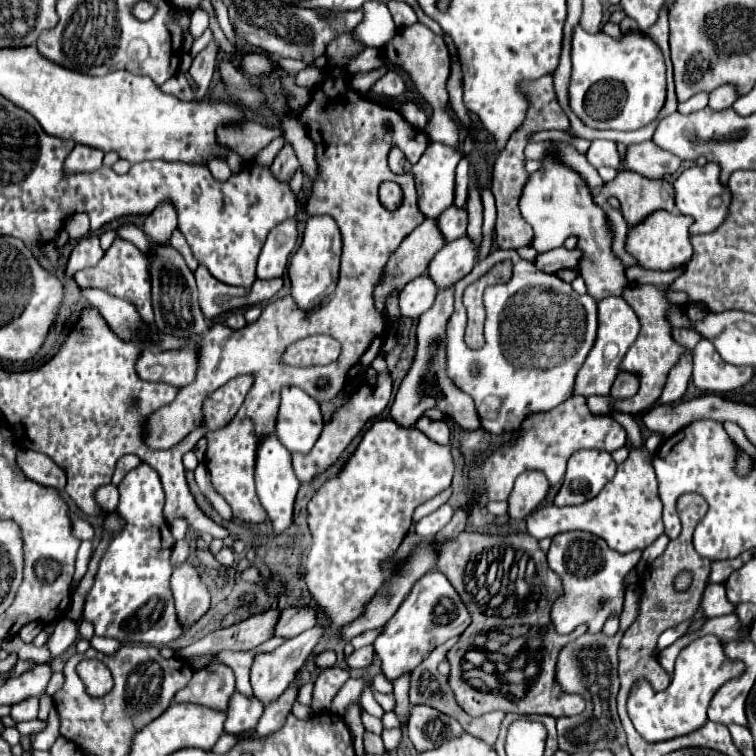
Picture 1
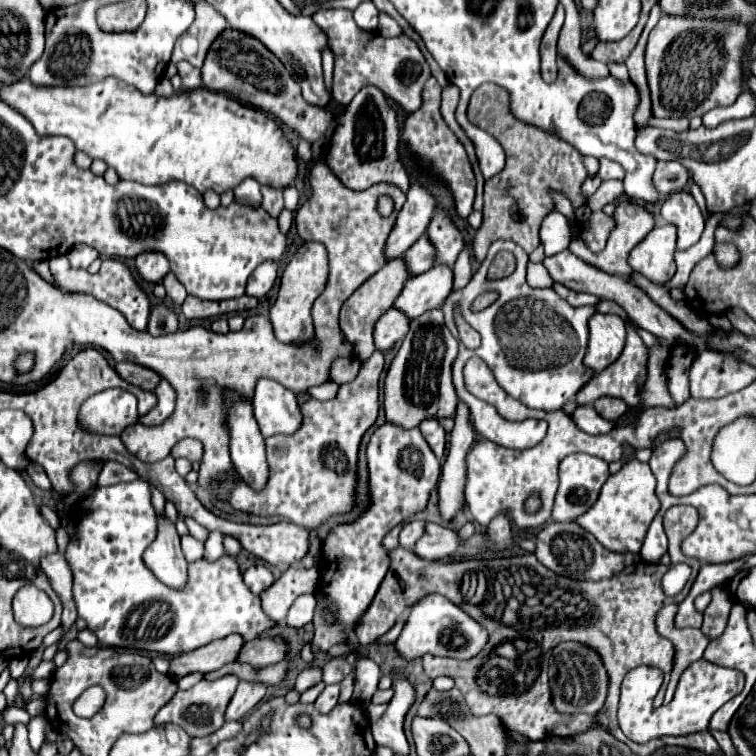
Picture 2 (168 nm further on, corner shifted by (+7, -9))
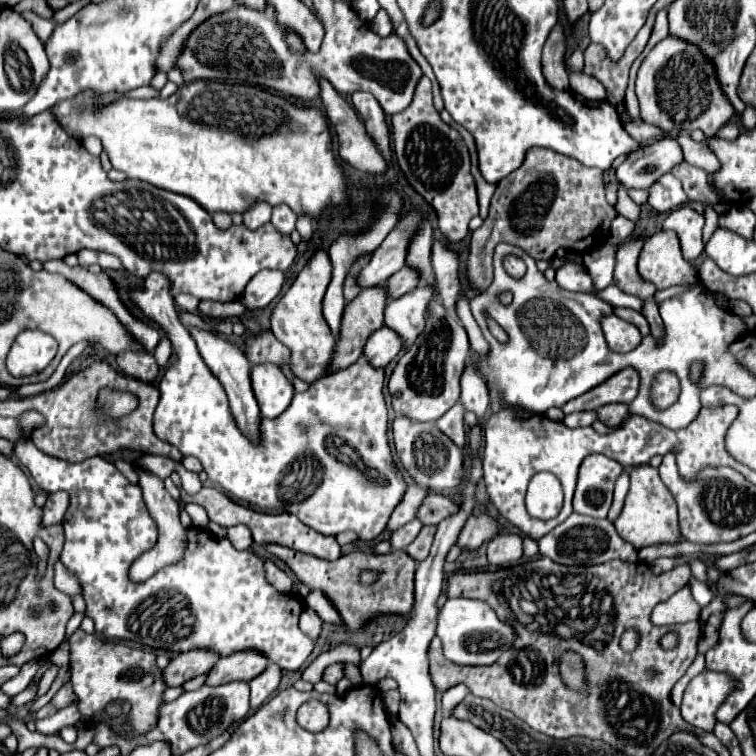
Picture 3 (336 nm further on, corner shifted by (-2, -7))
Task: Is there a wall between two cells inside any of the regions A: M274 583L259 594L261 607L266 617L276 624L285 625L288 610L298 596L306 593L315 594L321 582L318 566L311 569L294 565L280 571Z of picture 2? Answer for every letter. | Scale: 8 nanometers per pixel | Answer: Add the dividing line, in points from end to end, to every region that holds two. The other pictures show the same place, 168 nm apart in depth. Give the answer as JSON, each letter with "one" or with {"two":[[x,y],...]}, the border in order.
{"A":"one"}

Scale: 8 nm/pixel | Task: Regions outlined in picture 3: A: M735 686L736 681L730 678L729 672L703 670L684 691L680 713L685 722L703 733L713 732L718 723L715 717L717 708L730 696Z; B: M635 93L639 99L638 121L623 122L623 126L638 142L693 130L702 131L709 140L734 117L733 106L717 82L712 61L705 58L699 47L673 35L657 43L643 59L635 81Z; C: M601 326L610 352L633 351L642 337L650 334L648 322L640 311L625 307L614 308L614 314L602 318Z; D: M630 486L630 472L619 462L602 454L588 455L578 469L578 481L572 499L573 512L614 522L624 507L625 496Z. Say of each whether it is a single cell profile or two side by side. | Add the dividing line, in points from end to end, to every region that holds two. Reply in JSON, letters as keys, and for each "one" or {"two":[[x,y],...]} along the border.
{"A":"one","B":{"two":[[638,121],[654,124],[664,133]]},"C":{"two":[[614,314],[630,322],[642,336]]},"D":{"two":[[624,470],[614,483],[607,517]]}}

